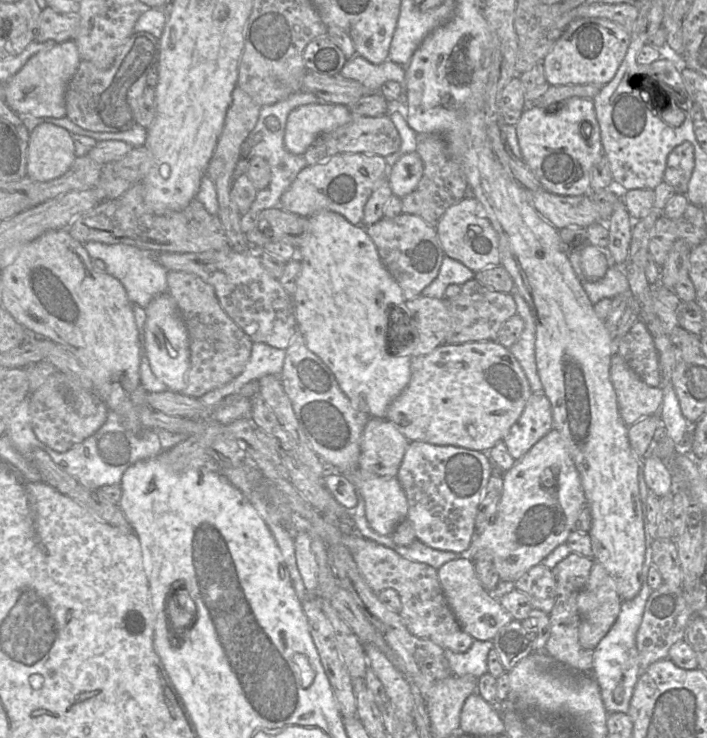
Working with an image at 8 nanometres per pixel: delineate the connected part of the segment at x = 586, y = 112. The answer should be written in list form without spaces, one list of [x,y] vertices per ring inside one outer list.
[[[573,97],[563,103],[560,109],[549,113],[547,109],[527,106],[515,125],[519,147],[527,166],[535,174],[543,189],[558,195],[579,196],[590,192],[590,176],[593,166],[599,162],[603,146],[600,127],[591,99]]]

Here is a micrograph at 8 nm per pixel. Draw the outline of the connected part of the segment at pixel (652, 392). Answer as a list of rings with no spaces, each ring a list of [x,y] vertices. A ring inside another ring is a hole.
[[[616,351],[611,357],[610,379],[617,395],[620,416],[626,426],[645,416],[659,414],[663,388],[647,385]]]

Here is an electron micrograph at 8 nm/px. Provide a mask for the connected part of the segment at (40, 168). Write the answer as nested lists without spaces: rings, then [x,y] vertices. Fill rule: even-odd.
[[[42,123],[30,133],[26,176],[51,181],[64,175],[76,158],[72,134],[52,123]]]

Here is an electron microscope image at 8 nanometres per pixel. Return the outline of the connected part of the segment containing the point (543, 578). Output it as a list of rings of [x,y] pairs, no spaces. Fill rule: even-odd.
[[[543,563],[533,566],[514,584],[514,589],[526,593],[533,608],[549,614],[556,600],[556,581]]]

